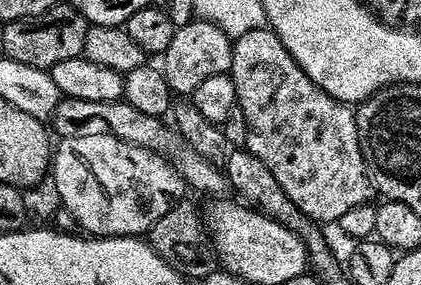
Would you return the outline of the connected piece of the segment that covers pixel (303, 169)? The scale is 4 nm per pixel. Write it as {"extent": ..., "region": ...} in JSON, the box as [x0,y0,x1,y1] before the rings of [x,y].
{"extent":[228,26,375,225],"region":[[[266,26],[255,30],[247,30],[247,34],[238,36],[233,40],[233,53],[231,54],[231,66],[228,73],[229,77],[235,82],[237,105],[242,108],[247,122],[246,145],[248,151],[253,152],[255,158],[259,158],[259,162],[263,162],[263,166],[267,166],[267,170],[271,170],[275,182],[279,182],[279,186],[283,188],[283,194],[287,194],[287,198],[291,198],[291,202],[295,202],[295,206],[301,213],[308,216],[311,221],[320,222],[324,225],[343,218],[344,212],[352,210],[354,206],[370,203],[371,197],[369,195],[374,195],[375,189],[373,181],[369,179],[369,171],[365,168],[365,159],[359,146],[357,118],[354,109],[342,100],[331,98],[331,94],[327,94],[327,90],[315,86],[315,82],[311,82],[311,78],[307,78],[307,74],[299,66],[299,62],[295,62],[295,58],[291,58],[287,46],[283,46],[283,42],[273,33],[272,28]]]}

